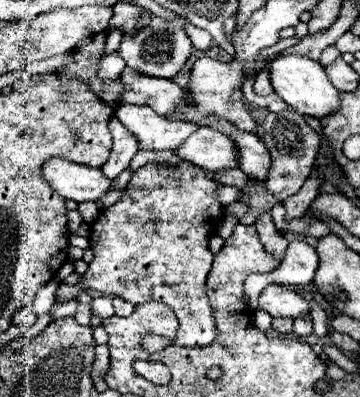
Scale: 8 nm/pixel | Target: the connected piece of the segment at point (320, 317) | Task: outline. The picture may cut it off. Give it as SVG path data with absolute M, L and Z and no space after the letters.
M315 301L311 304L310 315L313 321L313 333L317 336L328 334L328 315L324 309Z

